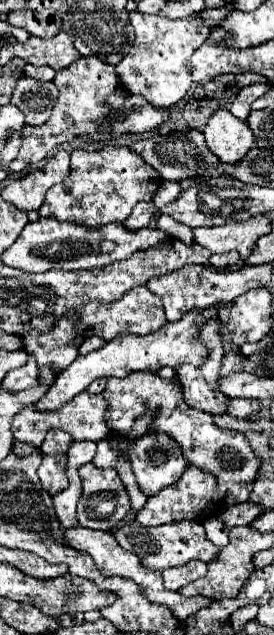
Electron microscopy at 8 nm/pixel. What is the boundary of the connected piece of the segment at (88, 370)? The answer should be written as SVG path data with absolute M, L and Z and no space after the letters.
M218 303L216 307L204 309L204 311L186 313L186 317L182 317L182 321L168 323L158 333L150 333L150 337L116 337L114 341L106 343L98 351L92 351L88 355L78 355L72 365L68 365L64 371L58 373L56 385L50 391L46 391L44 397L34 407L38 411L40 409L42 411L56 411L66 401L70 401L72 397L82 393L92 381L102 379L102 377L126 377L128 373L134 373L134 371L156 373L164 365L170 365L170 367L176 367L182 363L192 363L196 367L202 365L202 361L206 361L206 357L208 357L208 349L196 341L198 325L202 323L202 319L214 317L220 307L222 307L222 303Z

